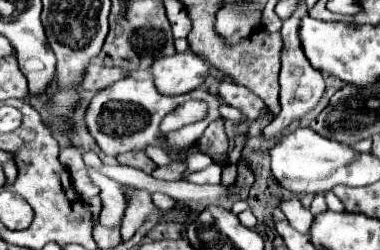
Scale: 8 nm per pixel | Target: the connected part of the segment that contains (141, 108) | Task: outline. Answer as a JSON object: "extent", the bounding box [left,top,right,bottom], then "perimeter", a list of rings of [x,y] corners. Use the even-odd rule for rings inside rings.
{"extent":[85,77,219,155],"perimeter":[[[125,77],[113,85],[109,85],[107,89],[99,91],[91,103],[87,105],[87,111],[85,111],[85,125],[89,129],[89,133],[93,135],[93,139],[97,141],[99,149],[105,153],[105,155],[119,155],[119,153],[125,153],[125,151],[131,151],[131,149],[145,149],[145,145],[157,145],[157,147],[171,147],[171,149],[189,149],[193,143],[199,141],[201,133],[205,131],[205,127],[219,119],[219,99],[213,97],[209,91],[205,91],[203,87],[197,87],[195,91],[187,93],[187,95],[177,95],[177,97],[165,97],[165,95],[159,95],[159,91],[155,89],[155,85],[147,79],[147,81],[135,81],[131,77]],[[191,99],[199,99],[199,101],[205,101],[209,105],[209,111],[207,115],[201,119],[201,121],[195,121],[191,125],[185,125],[177,131],[171,131],[167,137],[165,143],[159,143],[159,137],[163,137],[163,133],[159,131],[159,123],[161,119],[175,111],[179,105],[183,105],[185,101],[191,101]]]}

